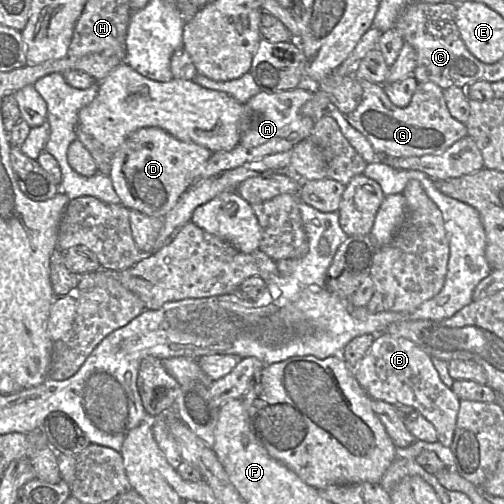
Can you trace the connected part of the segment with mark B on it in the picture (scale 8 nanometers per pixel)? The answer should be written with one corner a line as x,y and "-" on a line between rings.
380,333
356,368
354,375
371,399
391,405
413,407
436,429
438,441
450,447
453,442
460,399
440,379
431,357
416,344
401,337

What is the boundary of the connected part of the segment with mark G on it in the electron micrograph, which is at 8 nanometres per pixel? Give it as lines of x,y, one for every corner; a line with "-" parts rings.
358,81
363,91
362,100
346,119
351,127
367,139
377,154
377,159
439,155
467,136
466,126
451,117
443,90
437,85
418,83
410,103
399,108
389,101
383,85

